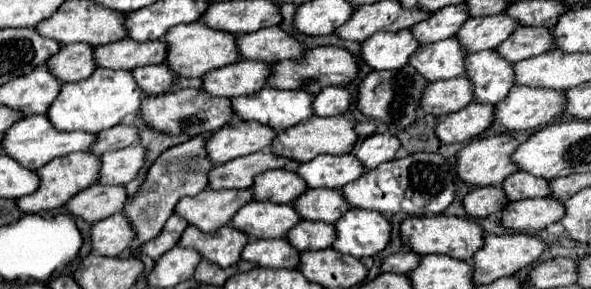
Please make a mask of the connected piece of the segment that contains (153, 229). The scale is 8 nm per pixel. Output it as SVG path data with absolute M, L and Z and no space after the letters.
M195 137L195 139L189 139L185 143L169 147L153 161L153 165L149 167L149 171L145 175L143 191L129 197L127 205L123 207L123 215L127 217L131 227L135 229L135 241L131 243L131 249L138 249L145 241L159 235L165 221L173 215L175 203L181 197L185 197L185 195L193 197L207 187L207 173L213 165L209 163L209 159L203 153L205 153L205 139Z

